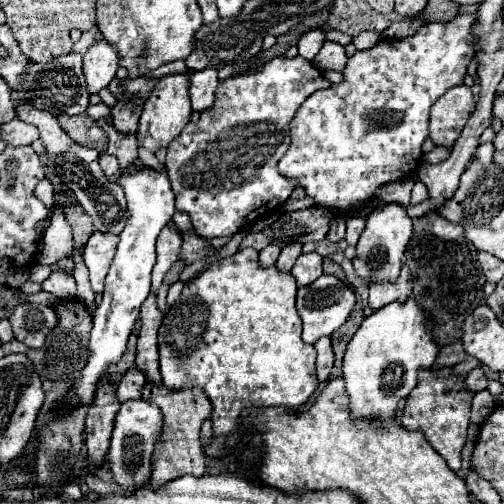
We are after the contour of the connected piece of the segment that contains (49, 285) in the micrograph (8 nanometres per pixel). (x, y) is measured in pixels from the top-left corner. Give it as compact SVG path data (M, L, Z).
M52 272L50 278L42 282L42 290L50 292L58 298L70 298L76 294L76 282L66 272Z

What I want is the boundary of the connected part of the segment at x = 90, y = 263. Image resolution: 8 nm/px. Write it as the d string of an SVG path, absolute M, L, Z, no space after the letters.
M94 232L84 246L82 256L84 256L84 262L90 270L90 282L92 282L94 292L102 292L102 284L108 274L110 262L114 258L116 244L118 244L118 236Z

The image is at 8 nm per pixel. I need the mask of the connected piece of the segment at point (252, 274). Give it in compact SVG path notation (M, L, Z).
M244 248L240 252L236 252L230 258L222 258L218 262L212 262L208 266L204 266L190 282L186 282L178 302L164 314L160 332L158 332L158 348L160 348L160 372L162 372L162 384L168 388L182 388L182 386L204 386L206 394L212 402L212 424L214 424L214 436L224 436L228 442L230 452L236 450L238 440L240 440L240 426L238 426L238 416L244 408L248 406L288 406L288 408L296 408L300 404L304 404L314 390L318 388L318 378L316 378L316 348L308 346L302 342L302 320L296 312L296 280L292 278L292 274L288 272L280 272L276 266L260 266L258 262L258 250L254 248Z

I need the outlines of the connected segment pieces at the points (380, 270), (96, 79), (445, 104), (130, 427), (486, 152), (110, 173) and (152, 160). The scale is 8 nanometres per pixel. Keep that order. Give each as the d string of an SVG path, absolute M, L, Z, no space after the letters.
M388 204L380 210L374 210L366 218L366 228L358 240L356 246L356 258L354 268L360 278L366 282L384 282L384 280L396 280L398 272L402 268L402 256L406 250L406 244L412 236L412 218L406 214L406 208L400 204Z
M94 42L84 54L84 76L90 94L98 94L106 88L118 70L118 56L108 42Z
M468 86L448 90L434 106L430 114L430 138L436 146L452 148L458 140L464 124L476 108L472 90Z
M142 398L122 402L114 420L114 434L110 440L108 458L110 458L110 470L114 476L114 482L120 484L124 490L132 492L144 486L146 480L150 478L152 452L160 436L160 428L162 428L162 414L160 414L160 408L156 408L156 404Z
M484 142L484 144L478 146L474 158L480 160L482 164L490 164L492 162L492 154L494 154L494 144L492 142Z
M104 152L104 154L100 156L100 166L102 166L102 170L104 170L104 174L106 174L106 178L108 178L110 182L118 182L118 178L120 178L120 166L118 166L116 156Z
M140 146L138 148L138 157L140 160L142 160L142 162L144 162L144 164L148 165L152 169L159 171L160 173L167 172L165 165L160 164L155 155L148 149Z

